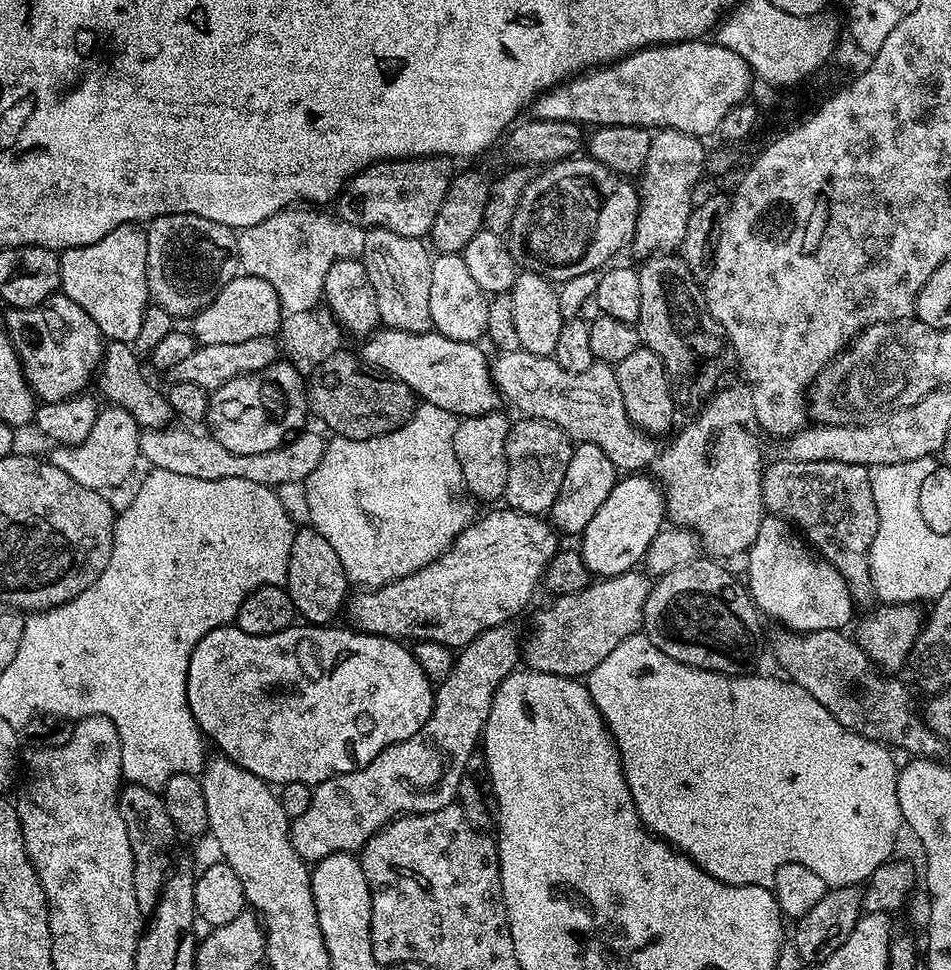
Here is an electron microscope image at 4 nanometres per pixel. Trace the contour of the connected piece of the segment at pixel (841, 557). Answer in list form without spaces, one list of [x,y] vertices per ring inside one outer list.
[[[781,458],[765,467],[762,478],[765,509],[795,525],[805,541],[844,575],[857,605],[874,596],[868,551],[878,530],[878,510],[874,506],[871,477],[867,467],[849,462]]]

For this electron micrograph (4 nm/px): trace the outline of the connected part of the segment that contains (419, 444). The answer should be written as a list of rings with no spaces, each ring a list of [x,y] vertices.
[[[420,402],[412,411],[411,420],[385,436],[351,440],[333,435],[325,443],[322,462],[314,466],[302,484],[304,504],[308,507],[307,523],[334,546],[334,554],[338,554],[338,562],[342,562],[342,570],[353,585],[375,590],[414,574],[447,552],[456,535],[468,527],[474,511],[452,493],[452,480],[460,480],[458,458],[454,454],[457,423],[457,417],[442,410],[442,406]]]

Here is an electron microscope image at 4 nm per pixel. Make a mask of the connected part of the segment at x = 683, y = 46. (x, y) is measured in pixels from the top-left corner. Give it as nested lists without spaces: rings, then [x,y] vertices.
[[[708,38],[683,40],[677,44],[652,44],[620,60],[613,60],[611,64],[601,64],[562,80],[547,92],[541,92],[532,101],[530,112],[538,120],[571,120],[581,126],[613,124],[649,130],[673,128],[697,138],[705,138],[719,129],[722,118],[726,118],[731,108],[749,99],[748,91],[752,84],[754,73],[751,66],[738,58],[734,50],[726,50],[726,46]]]

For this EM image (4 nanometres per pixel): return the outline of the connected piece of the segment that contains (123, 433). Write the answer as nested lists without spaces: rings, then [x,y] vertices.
[[[119,406],[101,407],[98,418],[94,422],[90,434],[77,444],[66,444],[53,447],[50,455],[50,463],[58,466],[58,470],[66,470],[78,486],[86,486],[95,492],[107,493],[108,488],[116,488],[136,468],[136,460],[141,459],[140,454],[140,425],[134,422],[134,418]]]

